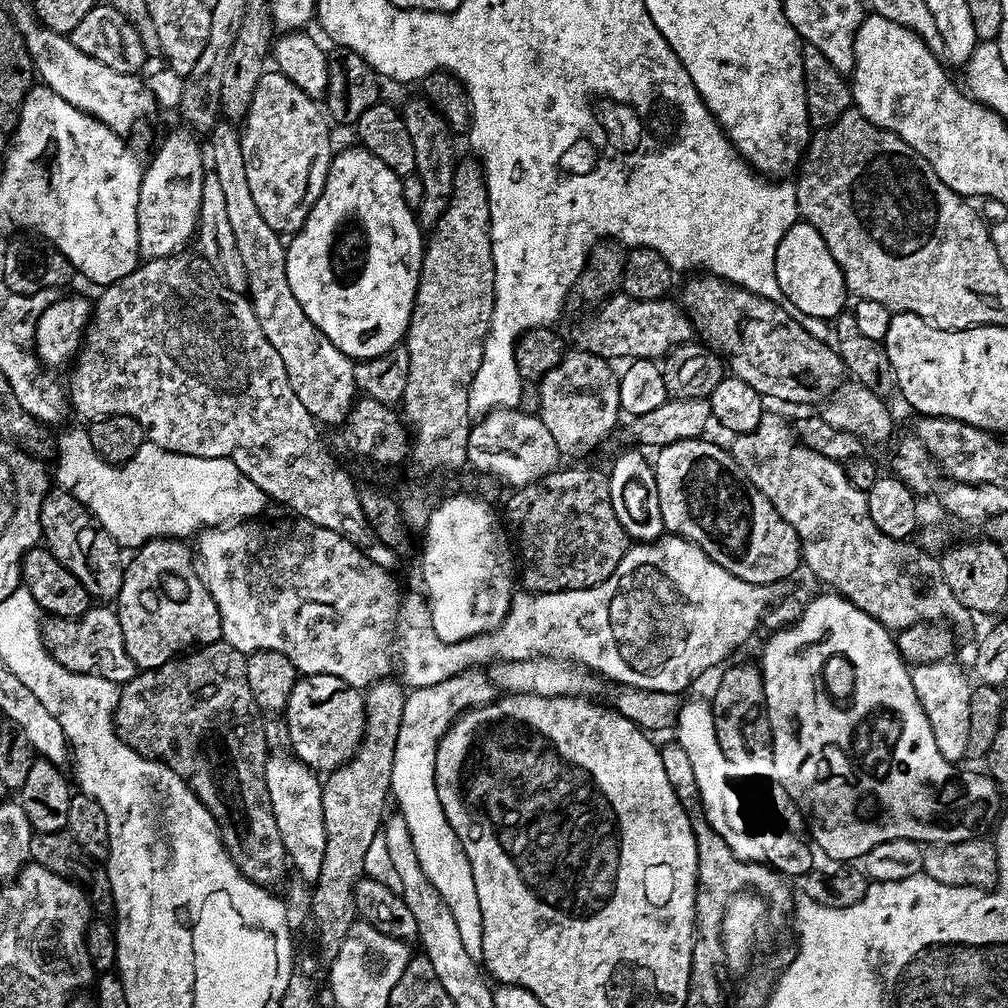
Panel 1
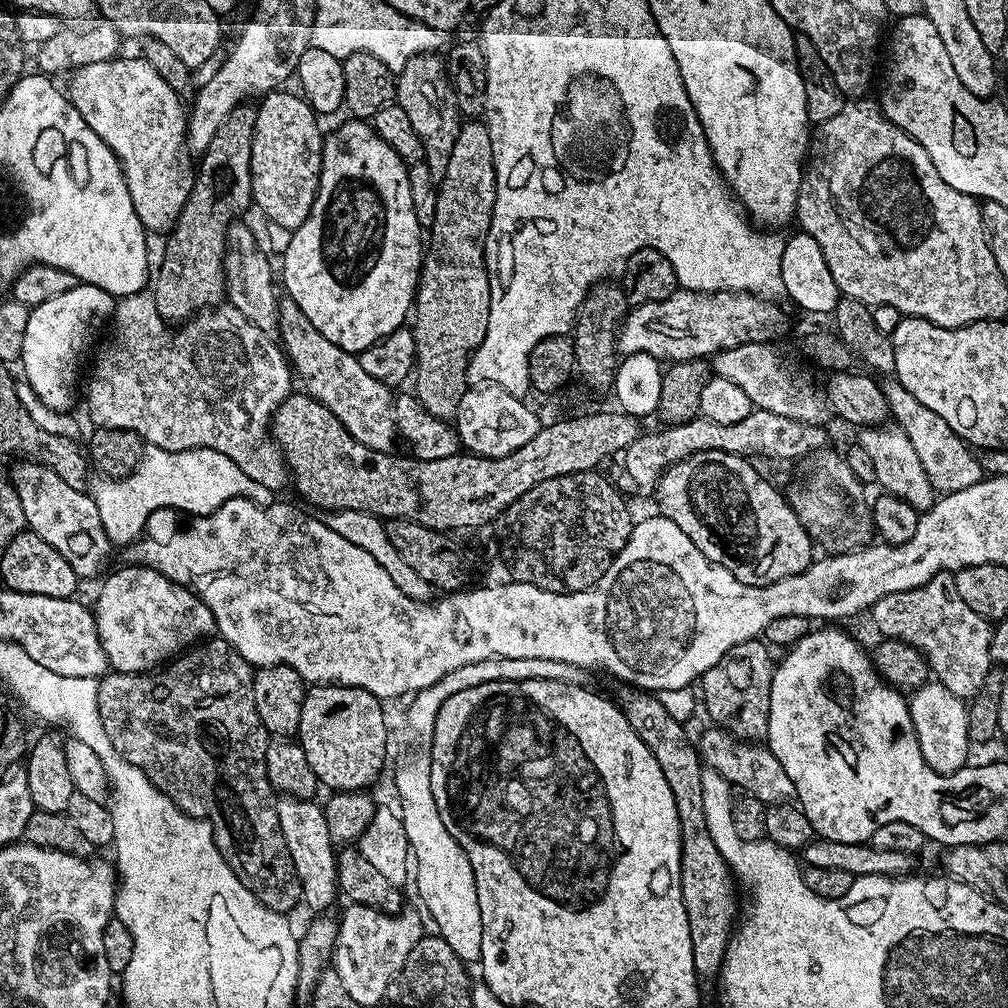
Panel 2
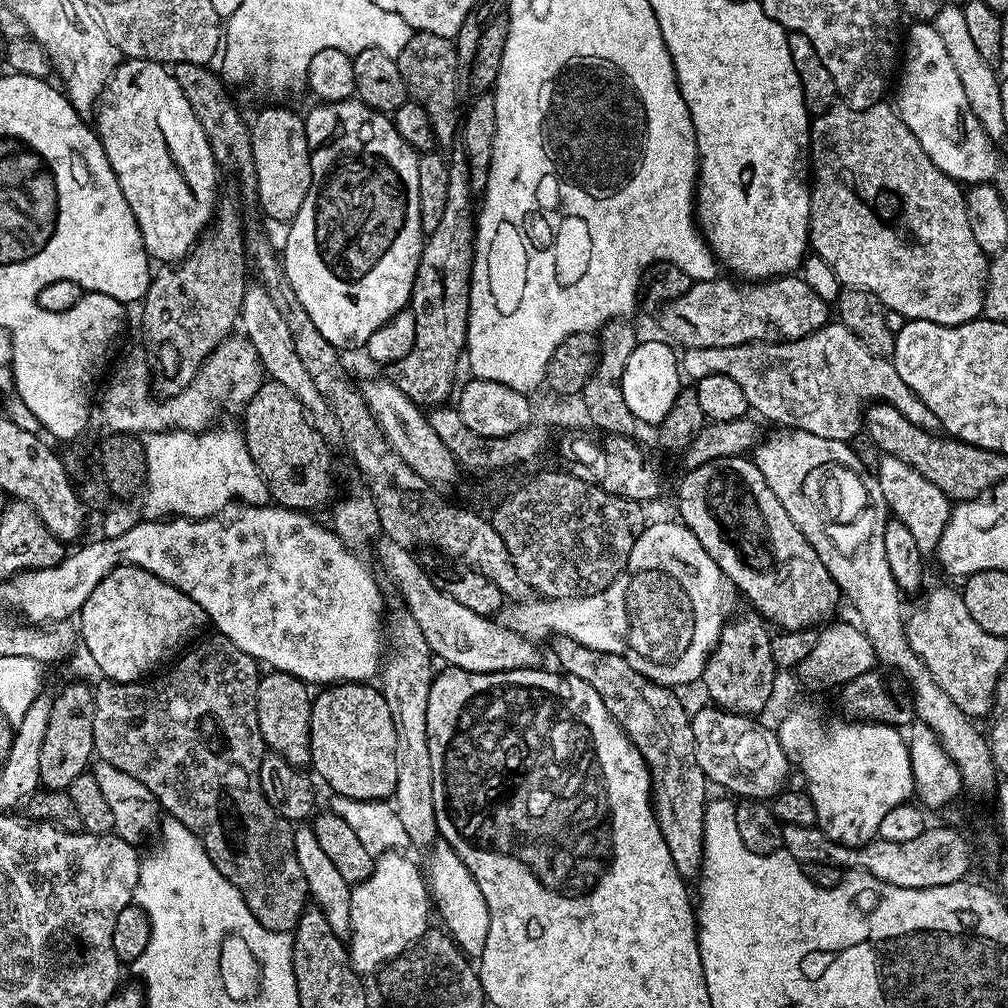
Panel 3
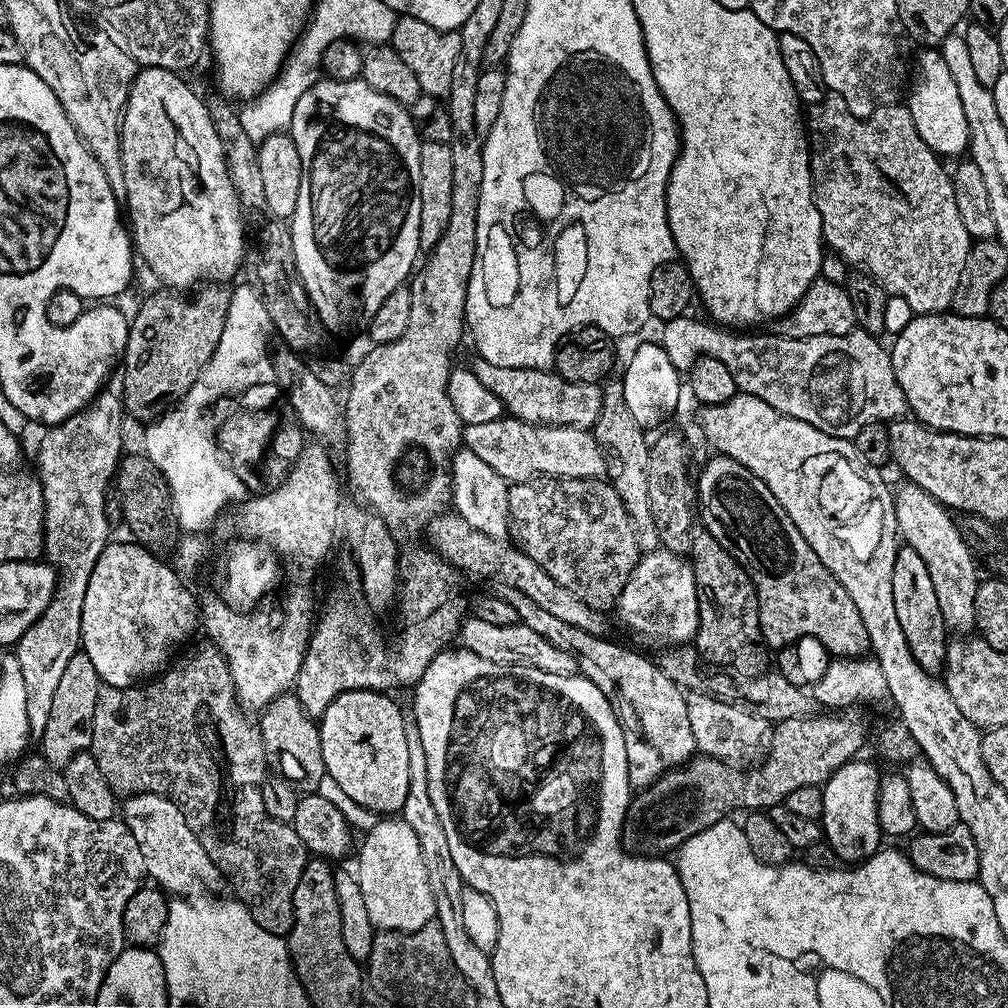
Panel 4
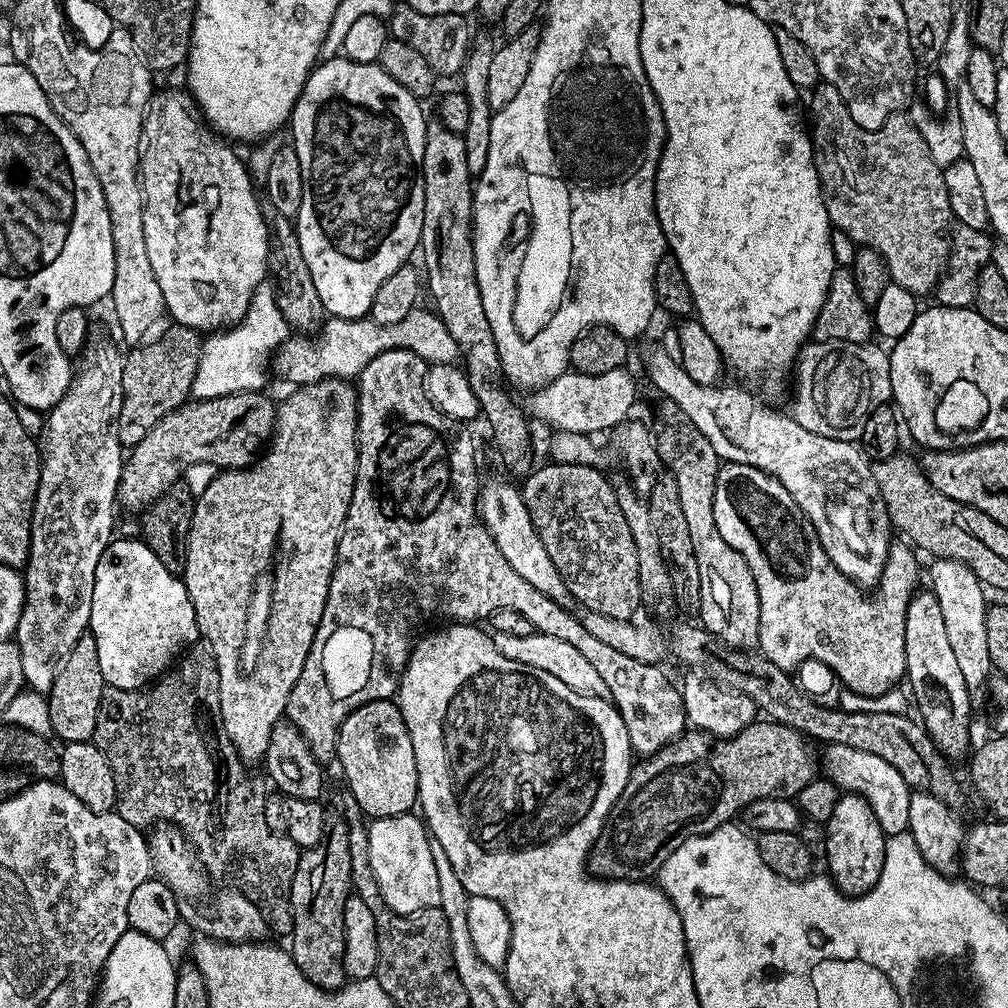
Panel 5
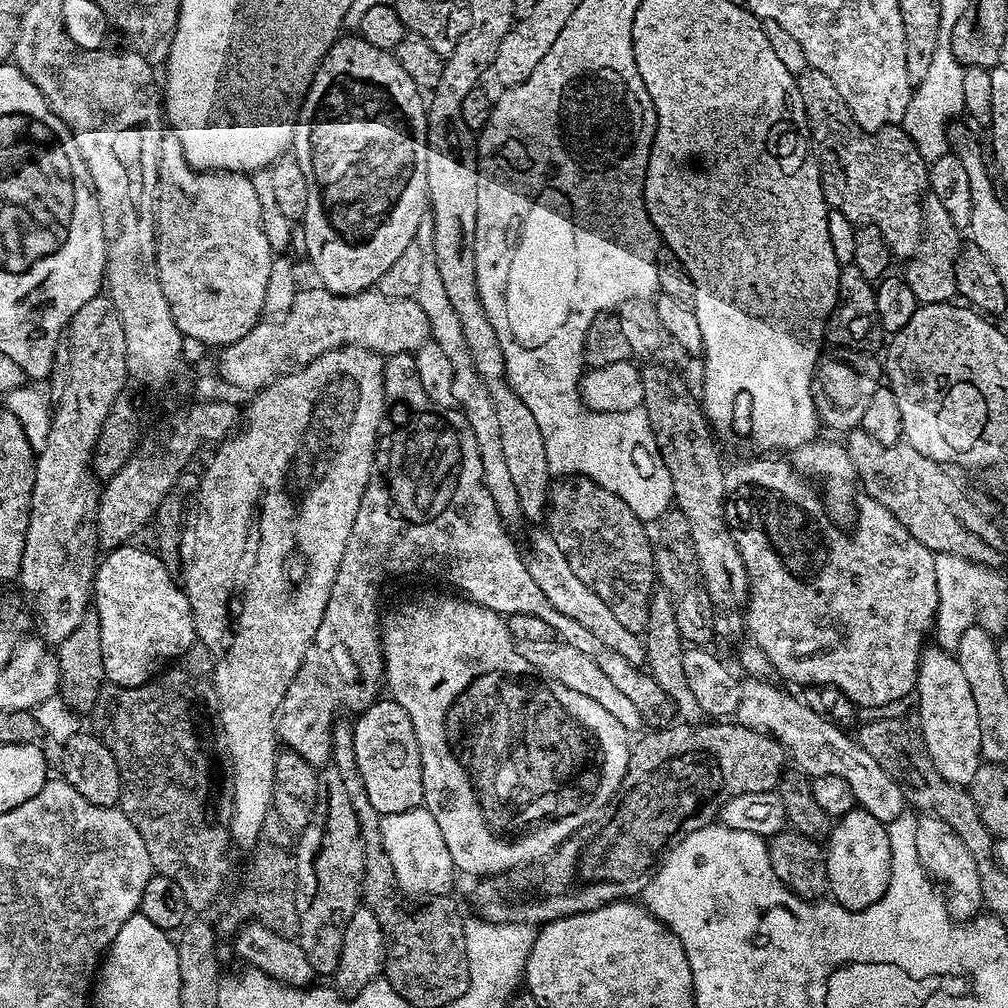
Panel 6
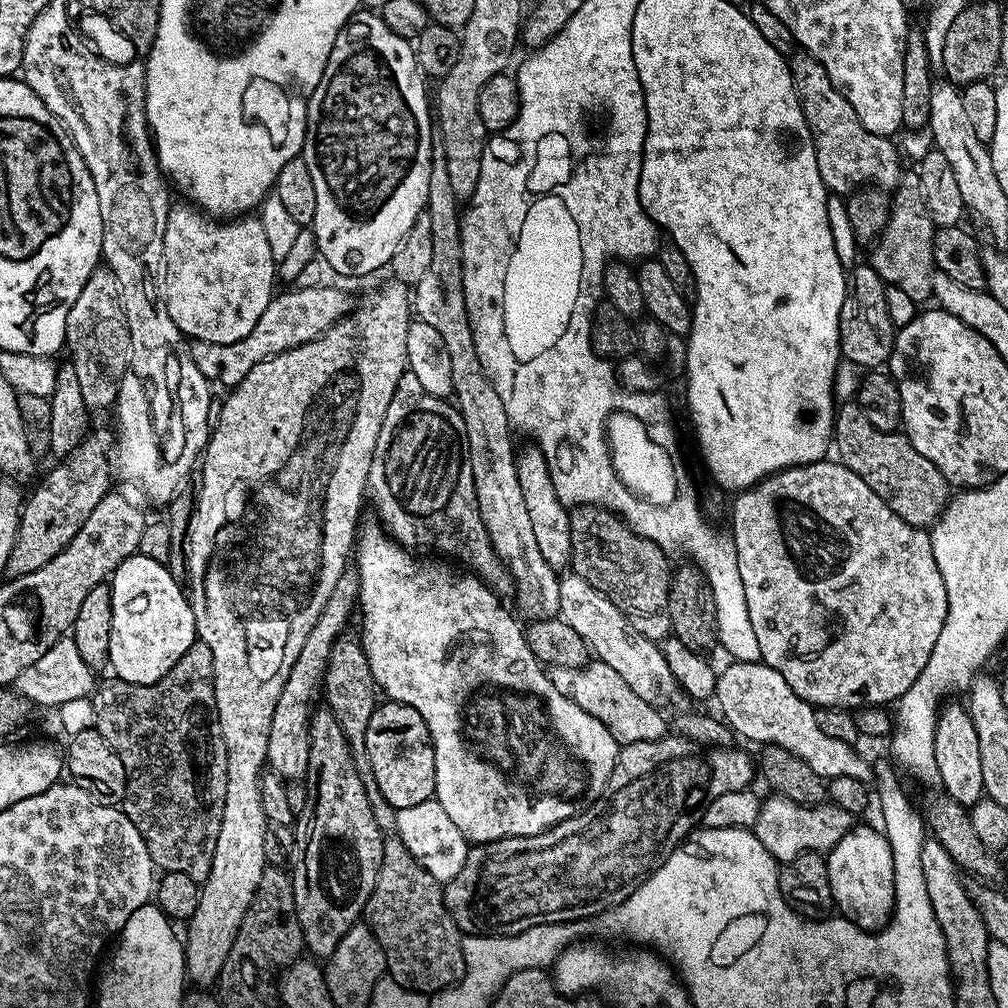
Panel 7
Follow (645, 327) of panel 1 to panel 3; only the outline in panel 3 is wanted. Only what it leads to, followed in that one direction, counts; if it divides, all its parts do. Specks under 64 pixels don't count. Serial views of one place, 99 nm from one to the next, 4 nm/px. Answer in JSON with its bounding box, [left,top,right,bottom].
[659,274,829,350]

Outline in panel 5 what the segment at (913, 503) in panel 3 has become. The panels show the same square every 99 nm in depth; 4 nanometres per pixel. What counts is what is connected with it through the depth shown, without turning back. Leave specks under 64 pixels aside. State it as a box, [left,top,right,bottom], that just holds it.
[930,558,994,690]

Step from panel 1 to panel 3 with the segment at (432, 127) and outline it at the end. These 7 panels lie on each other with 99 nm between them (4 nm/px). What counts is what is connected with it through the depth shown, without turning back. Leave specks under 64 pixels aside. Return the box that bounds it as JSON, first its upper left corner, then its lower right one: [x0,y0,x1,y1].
[395,31,462,146]

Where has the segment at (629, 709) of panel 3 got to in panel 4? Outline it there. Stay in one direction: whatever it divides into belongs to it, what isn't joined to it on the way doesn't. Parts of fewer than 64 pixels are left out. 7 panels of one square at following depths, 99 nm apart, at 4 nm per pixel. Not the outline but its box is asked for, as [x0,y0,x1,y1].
[502,587,697,790]

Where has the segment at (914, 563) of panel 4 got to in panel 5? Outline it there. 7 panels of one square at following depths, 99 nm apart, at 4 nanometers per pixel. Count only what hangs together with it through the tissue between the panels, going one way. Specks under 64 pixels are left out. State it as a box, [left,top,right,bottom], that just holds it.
[906,590,973,758]

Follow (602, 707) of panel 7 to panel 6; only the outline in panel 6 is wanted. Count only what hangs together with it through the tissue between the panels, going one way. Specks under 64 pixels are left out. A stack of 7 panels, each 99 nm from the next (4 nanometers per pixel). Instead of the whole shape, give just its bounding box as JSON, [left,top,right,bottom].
[519,638,642,730]

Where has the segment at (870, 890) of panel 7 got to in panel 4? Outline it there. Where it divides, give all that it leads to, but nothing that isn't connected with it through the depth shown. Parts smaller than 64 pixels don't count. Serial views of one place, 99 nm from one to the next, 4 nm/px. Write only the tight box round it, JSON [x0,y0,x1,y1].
[822,758,882,866]

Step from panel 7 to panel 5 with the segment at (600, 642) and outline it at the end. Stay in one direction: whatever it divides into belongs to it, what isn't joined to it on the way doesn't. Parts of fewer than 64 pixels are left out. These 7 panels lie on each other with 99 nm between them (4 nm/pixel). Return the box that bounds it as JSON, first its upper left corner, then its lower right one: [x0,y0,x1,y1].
[478,480,569,602]

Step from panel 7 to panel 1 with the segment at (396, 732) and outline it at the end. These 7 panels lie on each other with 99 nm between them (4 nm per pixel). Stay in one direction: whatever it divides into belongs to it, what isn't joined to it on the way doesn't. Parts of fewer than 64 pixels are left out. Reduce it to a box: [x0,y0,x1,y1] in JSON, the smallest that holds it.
[282,674,364,774]

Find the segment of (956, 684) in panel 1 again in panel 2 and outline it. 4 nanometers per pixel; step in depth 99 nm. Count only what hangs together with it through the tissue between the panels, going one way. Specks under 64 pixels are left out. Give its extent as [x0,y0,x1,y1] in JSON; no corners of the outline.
[908,682,969,776]

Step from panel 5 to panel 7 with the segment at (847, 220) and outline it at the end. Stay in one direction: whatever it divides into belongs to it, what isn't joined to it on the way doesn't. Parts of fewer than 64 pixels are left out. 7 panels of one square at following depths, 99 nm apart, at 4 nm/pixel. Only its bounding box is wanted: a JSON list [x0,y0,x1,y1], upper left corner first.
[788,50,902,194]

